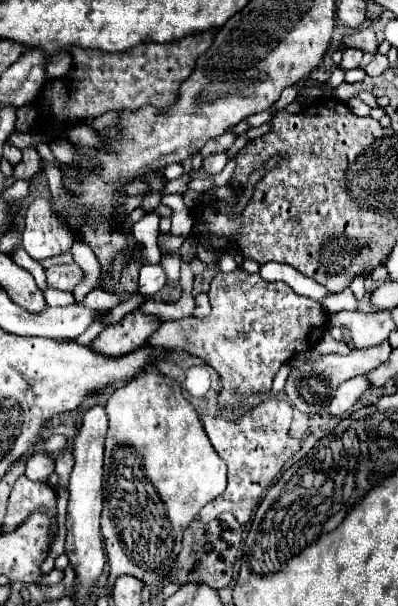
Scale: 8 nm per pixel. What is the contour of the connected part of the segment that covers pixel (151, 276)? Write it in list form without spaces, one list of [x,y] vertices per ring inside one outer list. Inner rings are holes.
[[[144,265],[140,271],[140,281],[138,281],[138,293],[152,297],[166,285],[166,273],[160,265]]]

